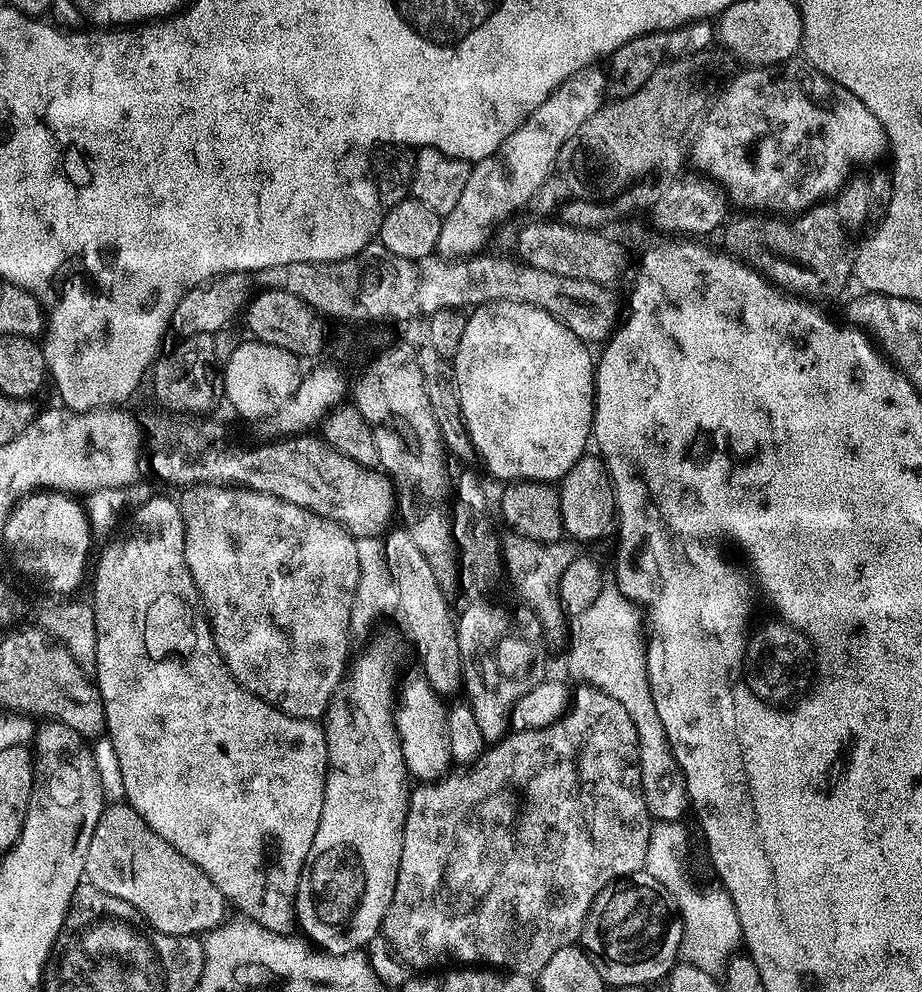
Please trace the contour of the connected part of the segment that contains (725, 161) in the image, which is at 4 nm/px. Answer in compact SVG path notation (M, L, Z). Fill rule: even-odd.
M793 58L784 60L780 64L765 64L763 66L748 66L743 69L724 88L724 93L720 97L711 101L706 115L703 117L704 125L696 132L696 137L690 144L690 164L693 164L700 172L705 172L712 180L717 180L721 184L723 195L729 201L732 200L742 210L751 210L756 214L775 214L780 218L792 218L797 214L803 214L809 208L815 208L819 204L825 203L829 198L835 197L842 187L853 179L855 168L860 168L863 164L872 164L875 160L880 160L889 151L890 145L888 135L878 118L863 105L863 102L855 97L846 86L833 82L826 74L822 74L814 65L809 64L803 58Z

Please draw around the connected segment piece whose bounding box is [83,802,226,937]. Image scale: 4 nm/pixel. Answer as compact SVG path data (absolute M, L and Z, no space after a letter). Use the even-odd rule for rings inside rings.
M127 802L119 803L109 803L97 819L92 837L85 846L83 879L87 883L89 880L92 888L118 898L121 905L129 909L137 908L141 917L150 916L146 924L153 932L170 934L172 937L195 936L215 928L226 914L224 895L210 882L210 878L206 878L206 874L202 874L202 870L198 870L198 866L194 866L194 862L190 862L190 858L178 854L170 842L154 834L154 830L150 830L148 823Z

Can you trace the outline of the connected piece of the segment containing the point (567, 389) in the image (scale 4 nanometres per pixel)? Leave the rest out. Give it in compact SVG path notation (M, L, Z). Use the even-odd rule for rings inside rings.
M499 300L482 304L471 309L466 331L462 334L462 342L458 346L458 354L454 357L456 381L458 382L458 394L462 402L462 414L464 426L468 429L468 437L472 439L472 445L476 448L476 455L488 467L492 476L497 476L503 482L519 482L521 480L539 480L541 482L559 482L565 474L589 451L592 434L592 410L596 398L594 387L594 356L587 352L585 341L578 339L568 327L558 318L554 318L546 310L538 306L530 306L522 302L510 302Z

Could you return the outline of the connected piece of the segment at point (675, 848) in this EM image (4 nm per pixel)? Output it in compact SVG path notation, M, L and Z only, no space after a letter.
M653 823L650 842L646 846L643 871L671 895L676 911L680 914L680 920L684 923L679 959L690 966L698 966L698 970L706 970L706 974L716 976L727 969L741 947L738 914L727 892L723 890L703 892L700 888L692 888L687 874L683 872L684 866L680 862L680 847L683 844L684 830L679 823Z

